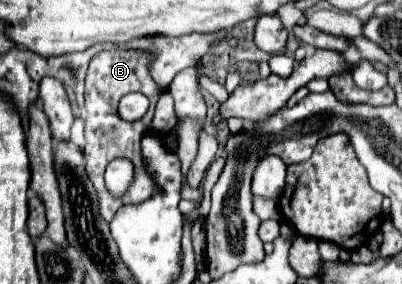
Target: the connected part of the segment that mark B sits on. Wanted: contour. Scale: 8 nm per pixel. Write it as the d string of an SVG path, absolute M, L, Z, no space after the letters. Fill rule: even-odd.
M115 49L115 51L97 53L89 63L89 71L87 71L87 79L85 79L85 147L83 147L83 155L87 161L87 177L95 185L95 191L99 197L99 213L101 213L103 221L107 221L107 223L113 221L113 215L117 213L117 209L121 205L125 205L125 203L137 205L137 203L151 199L153 193L157 193L157 185L155 185L153 177L149 175L149 171L145 167L145 159L141 155L141 139L147 135L147 131L151 131L155 105L161 95L161 87L149 75L149 69L153 65L153 57L155 55L149 51L119 51L119 49ZM131 91L143 93L151 105L149 105L149 111L141 119L123 121L117 111L119 99ZM115 157L127 157L135 165L135 179L133 179L127 195L121 199L113 199L103 183L105 167Z

